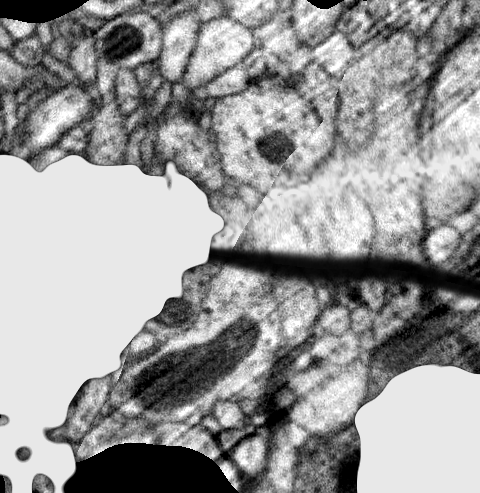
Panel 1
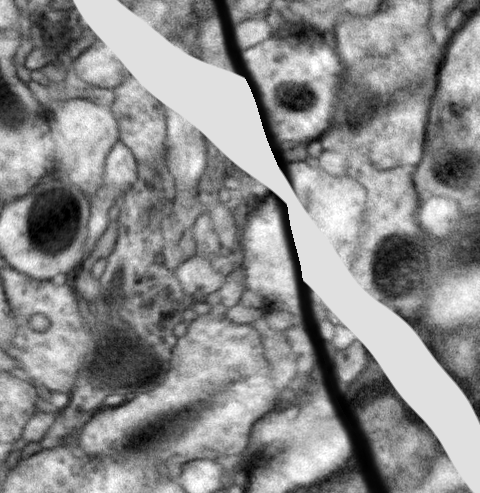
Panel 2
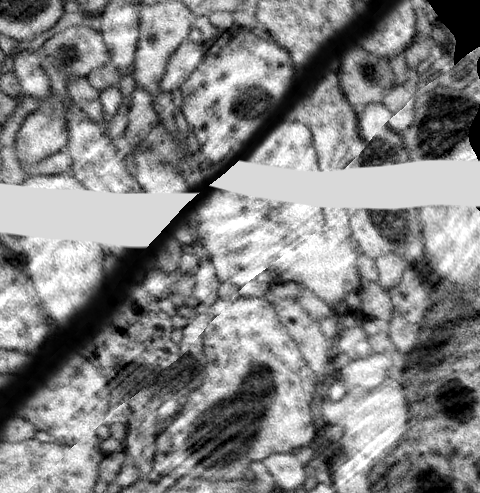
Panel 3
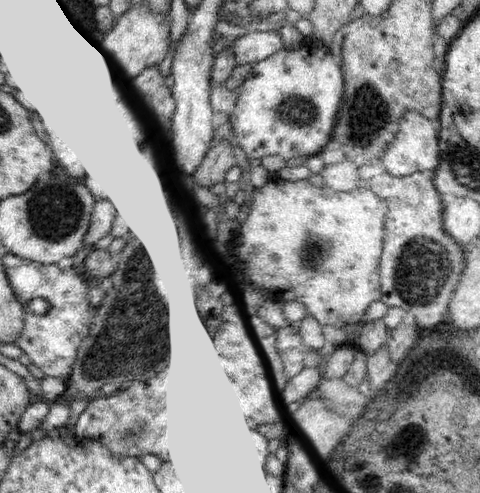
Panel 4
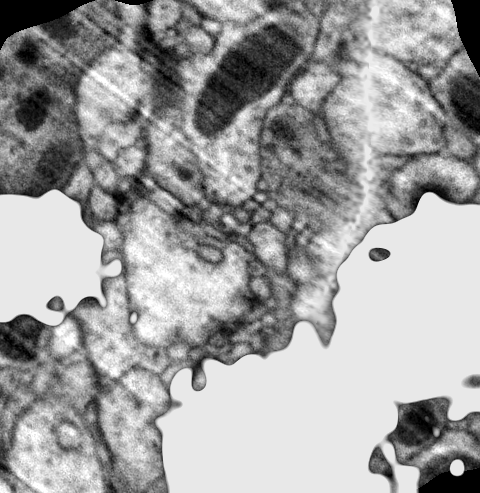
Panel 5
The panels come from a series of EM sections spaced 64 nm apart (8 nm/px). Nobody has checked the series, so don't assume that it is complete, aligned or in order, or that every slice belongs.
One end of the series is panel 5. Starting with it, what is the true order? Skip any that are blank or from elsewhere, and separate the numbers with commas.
5, 1, 3, 2, 4

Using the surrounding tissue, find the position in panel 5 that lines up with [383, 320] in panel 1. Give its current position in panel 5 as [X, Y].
[84, 186]

